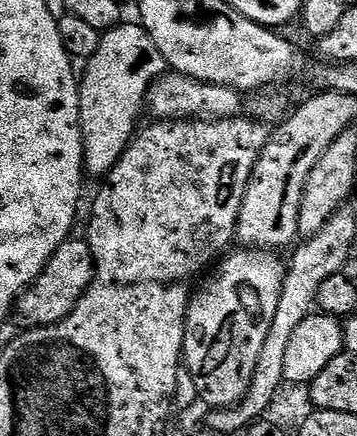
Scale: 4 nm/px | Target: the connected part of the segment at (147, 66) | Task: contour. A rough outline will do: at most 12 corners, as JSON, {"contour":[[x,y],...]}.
{"contour":[[141,24],[101,34],[81,70],[87,174],[130,146],[164,55]]}

